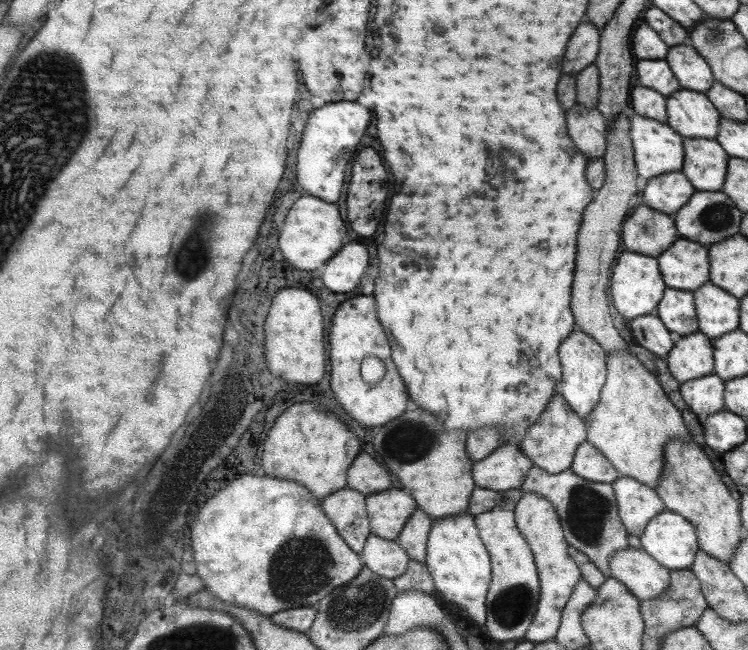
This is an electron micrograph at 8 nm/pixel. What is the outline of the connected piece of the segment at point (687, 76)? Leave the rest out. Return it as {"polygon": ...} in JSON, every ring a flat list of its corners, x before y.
{"polygon":[[690,43,671,47,666,60,683,89,706,94,715,85,711,65]]}

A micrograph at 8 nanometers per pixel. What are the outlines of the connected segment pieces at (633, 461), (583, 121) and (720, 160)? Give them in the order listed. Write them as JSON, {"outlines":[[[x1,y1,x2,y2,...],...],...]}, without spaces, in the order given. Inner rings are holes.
{"outlines":[[[629,349,608,354,607,382,603,386,600,402,591,416,584,419,587,426,587,442,611,460,612,466,616,468,620,476,635,478,655,489,666,466,664,450,666,450,668,441,672,439,692,440,691,431,688,431,683,414,670,402,669,397,663,390,659,379]],[[576,103,568,110,568,132,588,161,607,152,608,122,596,107]],[[684,138,686,160,681,170,698,191,718,192,727,180,730,155,716,139]]]}

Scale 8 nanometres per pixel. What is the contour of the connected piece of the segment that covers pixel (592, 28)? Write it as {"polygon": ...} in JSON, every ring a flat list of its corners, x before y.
{"polygon":[[584,22,580,30,576,30,576,38,572,38,568,46,568,58,564,60,564,72,574,74,582,72,587,66,594,64,599,56,599,42,602,32,594,23]]}

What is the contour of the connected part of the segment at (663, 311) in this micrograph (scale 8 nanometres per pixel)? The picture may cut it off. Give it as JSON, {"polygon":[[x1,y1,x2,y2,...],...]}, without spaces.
{"polygon":[[667,287,656,315,669,331,681,337,699,330,698,311,695,309,695,295,692,291]]}

